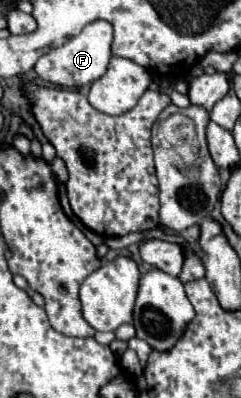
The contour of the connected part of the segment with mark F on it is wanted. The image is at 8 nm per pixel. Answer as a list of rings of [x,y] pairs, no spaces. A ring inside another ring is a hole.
[[[105,20],[91,22],[69,42],[43,54],[35,64],[35,72],[41,80],[51,82],[55,86],[65,86],[65,88],[87,86],[87,84],[99,80],[99,76],[103,76],[103,72],[107,70],[107,64],[111,58],[111,40],[113,40],[113,28],[109,22],[105,22]]]

